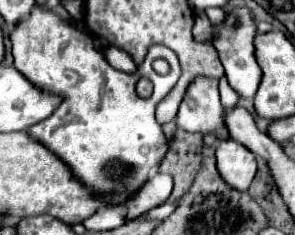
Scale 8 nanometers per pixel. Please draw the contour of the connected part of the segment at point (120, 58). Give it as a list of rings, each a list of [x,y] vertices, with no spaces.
[[[99,42],[99,46],[103,48],[103,54],[105,54],[107,62],[109,62],[113,68],[117,68],[117,70],[121,70],[121,72],[127,72],[127,74],[133,74],[133,72],[137,70],[137,66],[133,64],[133,60],[131,60],[131,56],[129,56],[127,52],[117,50],[117,48],[113,48],[113,46],[107,46],[107,44],[103,44],[103,42]]]

